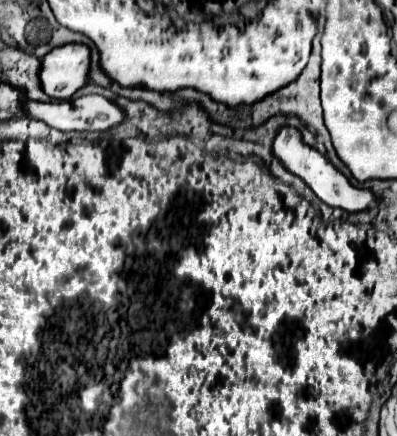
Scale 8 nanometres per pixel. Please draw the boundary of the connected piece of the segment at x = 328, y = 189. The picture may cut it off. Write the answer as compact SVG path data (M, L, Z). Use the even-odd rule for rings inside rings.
M282 128L282 130L276 134L272 148L274 148L276 158L278 158L280 162L284 162L284 166L286 166L290 172L298 174L298 176L312 188L312 192L314 192L324 204L328 204L328 206L332 206L332 208L342 208L342 210L346 210L346 212L364 212L364 210L372 208L372 204L380 204L380 198L378 198L372 190L354 188L354 186L346 180L346 176L340 174L320 152L316 152L316 150L310 148L310 146L306 146L306 144L302 142L302 136L300 136L300 132L298 132L296 128Z

